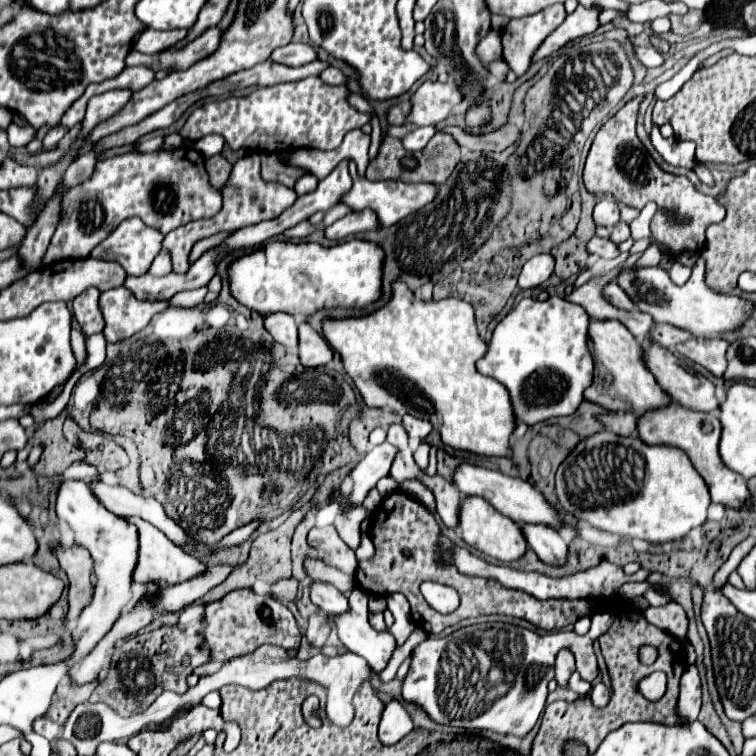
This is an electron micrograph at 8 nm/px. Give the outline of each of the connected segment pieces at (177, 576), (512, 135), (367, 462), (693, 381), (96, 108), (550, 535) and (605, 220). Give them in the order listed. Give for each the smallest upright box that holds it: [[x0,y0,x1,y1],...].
[[128,518,206,586],[444,124,522,152],[330,442,396,510],[646,344,720,412],[82,90,132,134],[522,524,568,566],[594,198,620,228]]

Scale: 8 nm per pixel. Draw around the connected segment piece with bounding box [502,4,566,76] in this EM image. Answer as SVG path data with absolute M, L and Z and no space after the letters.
M564 4L548 6L536 14L510 20L510 24L502 32L502 44L504 44L504 60L508 66L516 72L516 76L522 76L528 72L532 54L540 48L540 42L560 26L566 18Z

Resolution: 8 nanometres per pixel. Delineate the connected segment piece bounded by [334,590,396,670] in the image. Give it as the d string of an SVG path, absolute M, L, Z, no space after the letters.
M354 590L349 597L350 614L334 618L342 644L368 660L372 670L384 670L396 650L396 638L390 632L378 632L368 624L364 590Z

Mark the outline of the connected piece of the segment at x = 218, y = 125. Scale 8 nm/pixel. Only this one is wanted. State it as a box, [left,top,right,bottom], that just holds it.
[184,78,370,154]

